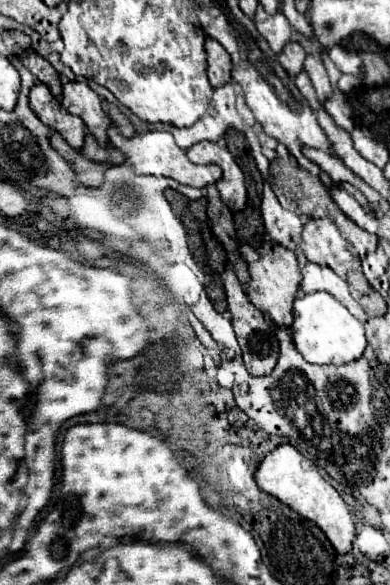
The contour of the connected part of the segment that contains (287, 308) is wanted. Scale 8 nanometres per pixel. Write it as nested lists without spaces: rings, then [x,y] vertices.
[[[264,243],[258,249],[244,245],[240,253],[246,259],[248,271],[250,271],[250,283],[246,289],[250,301],[278,327],[290,327],[292,325],[292,303],[302,283],[296,255],[290,249],[284,249],[282,245],[274,245],[274,243]]]

